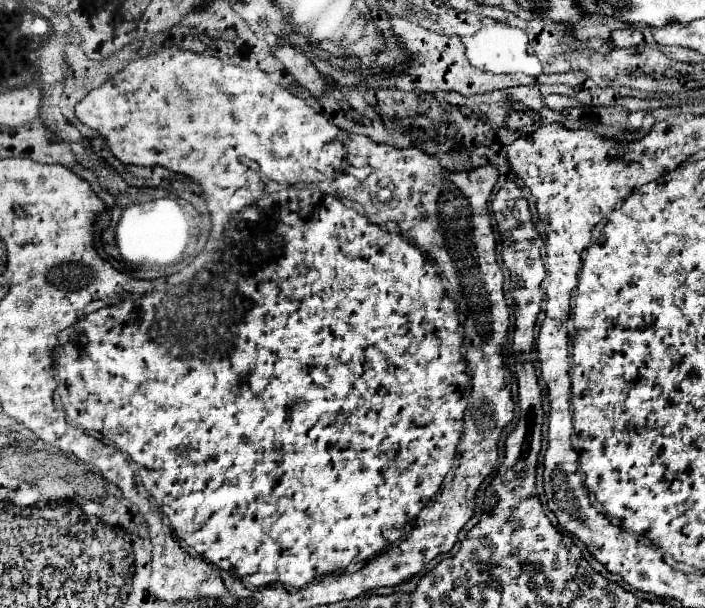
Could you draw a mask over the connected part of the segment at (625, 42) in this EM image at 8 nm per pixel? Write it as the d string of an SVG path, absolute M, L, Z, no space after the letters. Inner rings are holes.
M637 27L615 29L611 33L611 41L615 47L637 47L643 43L643 33Z

